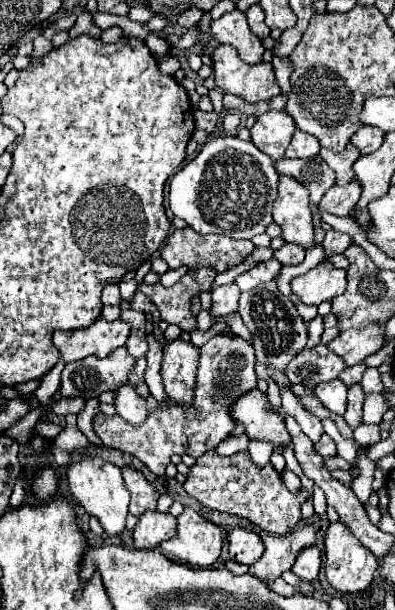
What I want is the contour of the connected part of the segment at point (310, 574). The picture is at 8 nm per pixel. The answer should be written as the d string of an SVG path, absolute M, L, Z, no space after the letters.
M307 545L307 549L301 549L299 557L295 559L293 573L303 581L313 581L317 579L319 569L321 569L321 553L317 545Z

